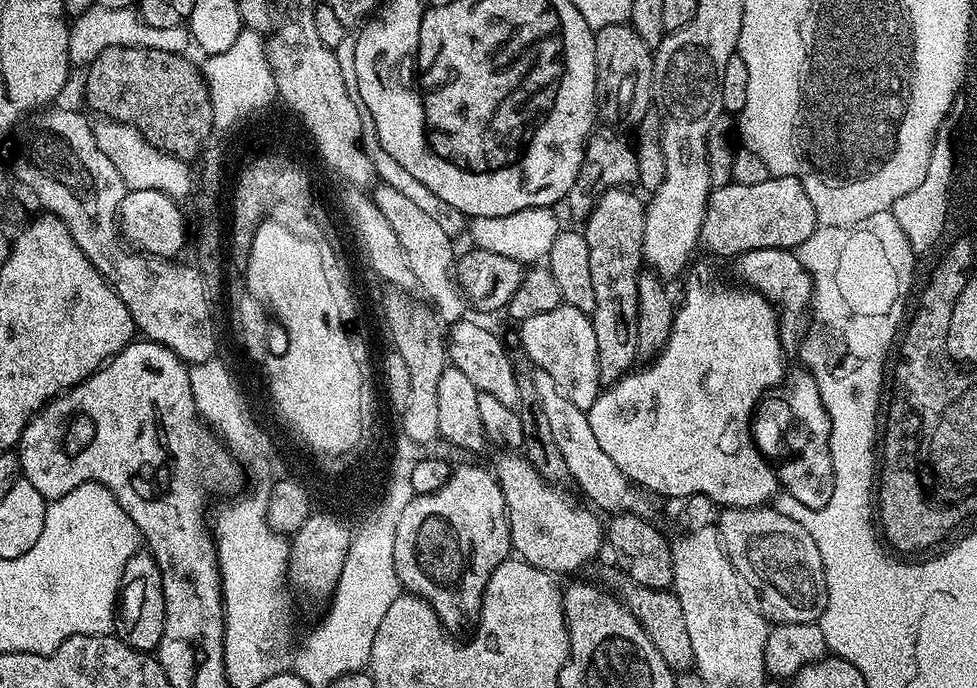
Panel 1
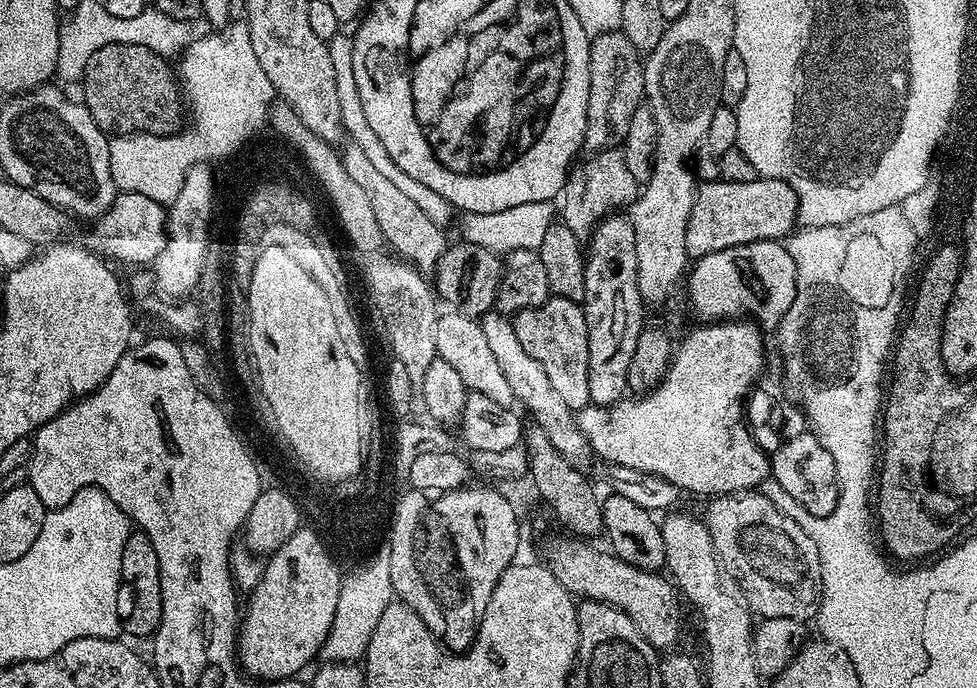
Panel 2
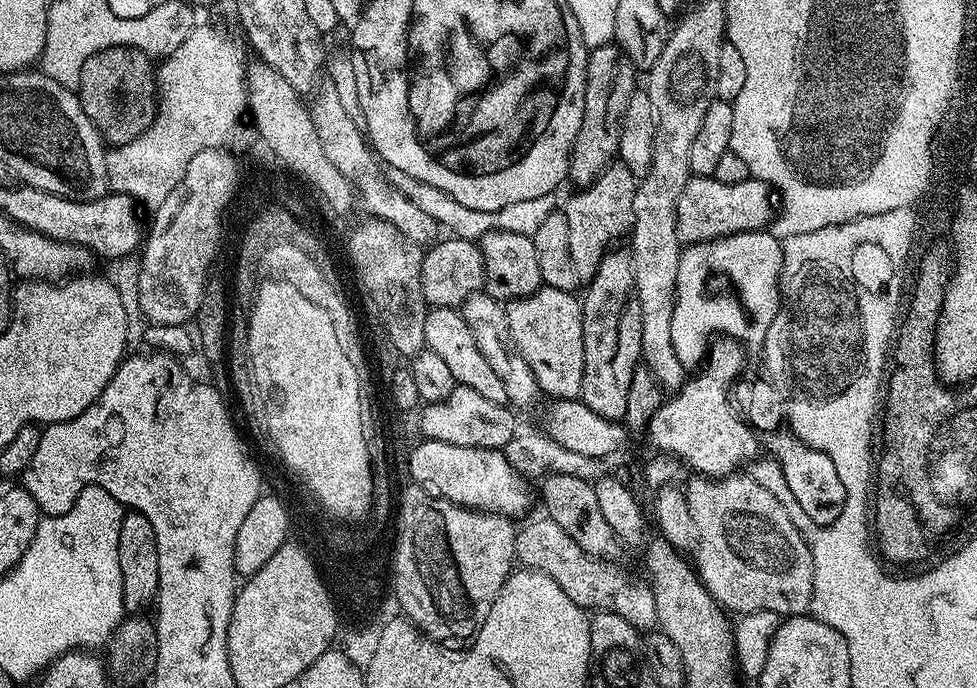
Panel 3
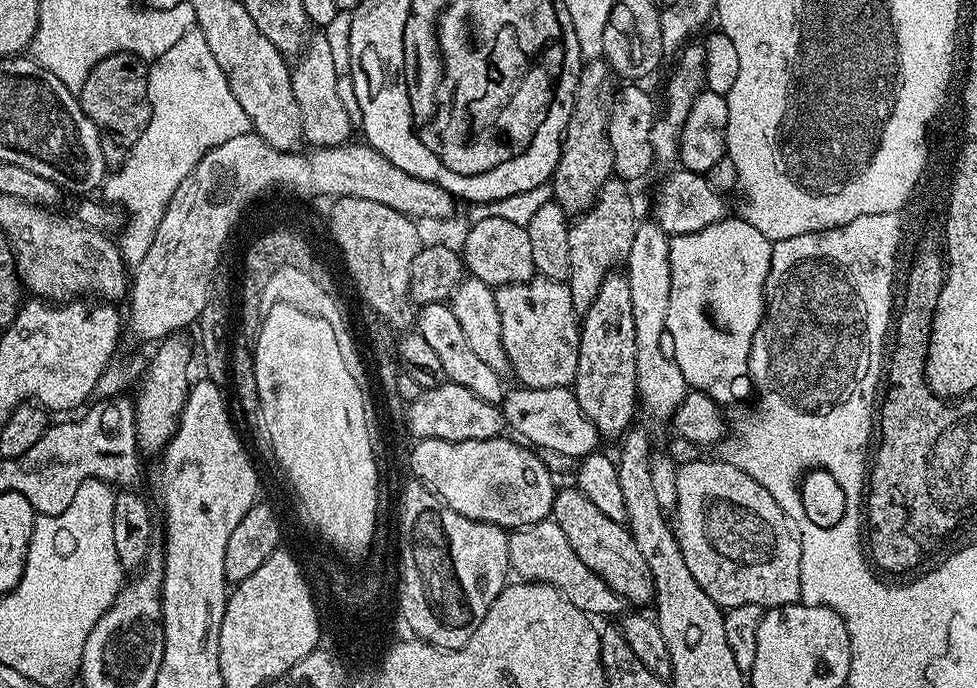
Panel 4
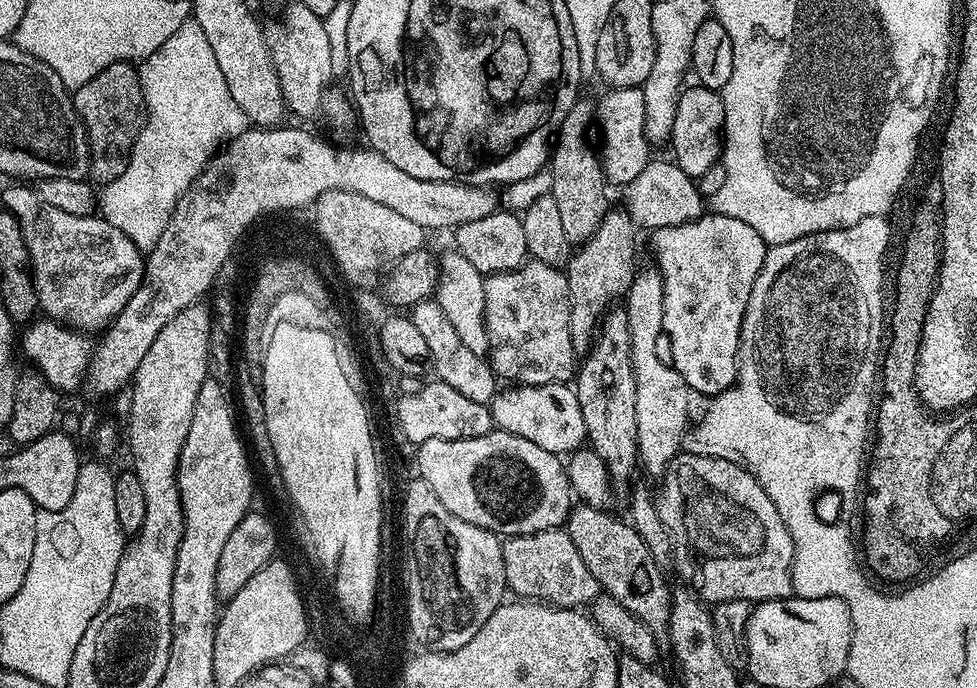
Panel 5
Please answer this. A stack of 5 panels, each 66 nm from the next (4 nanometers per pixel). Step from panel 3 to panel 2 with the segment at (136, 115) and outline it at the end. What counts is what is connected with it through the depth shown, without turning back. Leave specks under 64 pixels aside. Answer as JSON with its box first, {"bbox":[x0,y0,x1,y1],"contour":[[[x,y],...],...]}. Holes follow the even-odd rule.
{"bbox":[82,42,182,136],"contour":[[[105,42],[90,54],[82,77],[82,103],[105,134],[145,132],[170,136],[181,131],[182,88],[177,73],[165,57],[141,44]]]}

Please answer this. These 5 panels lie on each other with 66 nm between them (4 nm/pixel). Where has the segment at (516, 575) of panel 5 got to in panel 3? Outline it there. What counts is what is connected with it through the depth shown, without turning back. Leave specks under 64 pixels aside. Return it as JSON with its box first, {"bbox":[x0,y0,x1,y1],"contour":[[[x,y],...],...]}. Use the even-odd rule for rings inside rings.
{"bbox":[516,518,658,630],"contour":[[[549,518],[542,520],[532,520],[525,528],[521,527],[516,534],[516,560],[519,561],[525,569],[541,572],[550,578],[554,578],[554,582],[558,582],[558,586],[562,586],[562,590],[566,590],[566,594],[570,598],[570,602],[574,602],[579,608],[591,610],[593,613],[609,612],[610,614],[618,614],[618,618],[626,618],[626,622],[630,622],[630,626],[634,626],[637,630],[652,630],[657,627],[656,619],[658,618],[658,606],[655,605],[654,594],[652,593],[652,585],[647,579],[631,576],[624,568],[619,568],[615,559],[604,559],[602,557],[592,557],[578,543],[574,542],[566,530],[562,530],[558,526],[558,522],[554,522]]]}

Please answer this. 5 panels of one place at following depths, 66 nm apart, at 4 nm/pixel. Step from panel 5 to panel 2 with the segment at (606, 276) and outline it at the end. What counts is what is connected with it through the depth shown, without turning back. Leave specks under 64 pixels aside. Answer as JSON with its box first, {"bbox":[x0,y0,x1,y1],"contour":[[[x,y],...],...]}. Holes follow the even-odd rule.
{"bbox":[558,148,638,242],"contour":[[[608,148],[587,158],[589,160],[581,159],[569,171],[562,199],[558,204],[562,223],[570,230],[574,230],[574,234],[582,242],[591,237],[593,230],[605,216],[619,213],[635,204],[638,195],[636,179],[634,174],[630,174],[630,166],[626,166],[626,158],[620,148]]]}

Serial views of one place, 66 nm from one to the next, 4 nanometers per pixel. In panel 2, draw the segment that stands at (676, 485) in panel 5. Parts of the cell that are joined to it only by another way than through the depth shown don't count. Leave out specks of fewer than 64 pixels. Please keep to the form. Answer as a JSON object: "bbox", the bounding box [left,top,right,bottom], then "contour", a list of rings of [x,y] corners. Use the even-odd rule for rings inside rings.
{"bbox":[706,490,822,622],"contour":[[[760,490],[717,496],[709,504],[712,505],[708,508],[706,523],[714,542],[716,559],[720,561],[721,569],[740,583],[739,591],[749,609],[765,620],[794,618],[801,622],[811,621],[818,610],[822,594],[822,570],[814,538],[810,538],[810,534],[806,534],[806,530],[802,530],[794,518],[786,518],[786,514],[782,514],[782,510],[778,510],[778,506],[774,506],[774,502],[770,502],[770,498],[766,498]]]}

